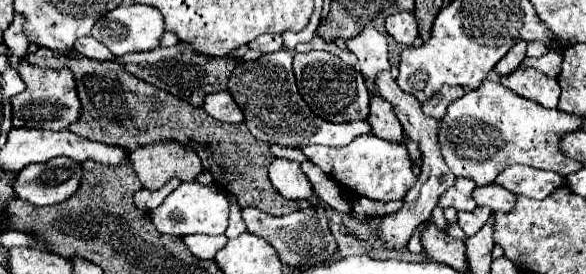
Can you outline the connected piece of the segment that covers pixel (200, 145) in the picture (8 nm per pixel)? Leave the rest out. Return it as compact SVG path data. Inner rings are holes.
M40 48L38 52L40 56L28 52L24 60L32 66L74 70L78 94L82 100L80 120L70 126L74 134L80 134L88 140L114 144L128 152L146 144L174 138L182 144L190 144L190 148L194 148L200 154L202 166L214 174L214 184L224 192L234 194L242 208L256 206L262 212L276 216L290 214L294 210L312 212L312 206L306 200L286 200L278 194L278 190L274 190L268 178L268 166L274 160L274 156L270 154L270 144L258 142L244 122L218 122L210 118L206 110L194 108L188 102L182 102L178 96L172 96L166 90L158 90L138 80L116 62L90 60L74 50L70 50L70 54L50 54L50 50Z

